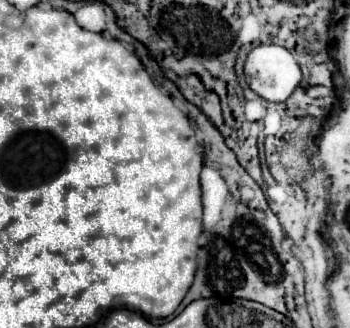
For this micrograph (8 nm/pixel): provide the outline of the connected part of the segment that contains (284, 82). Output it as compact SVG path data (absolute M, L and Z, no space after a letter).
M280 45L254 47L244 63L248 87L266 101L286 101L302 79L292 53Z

